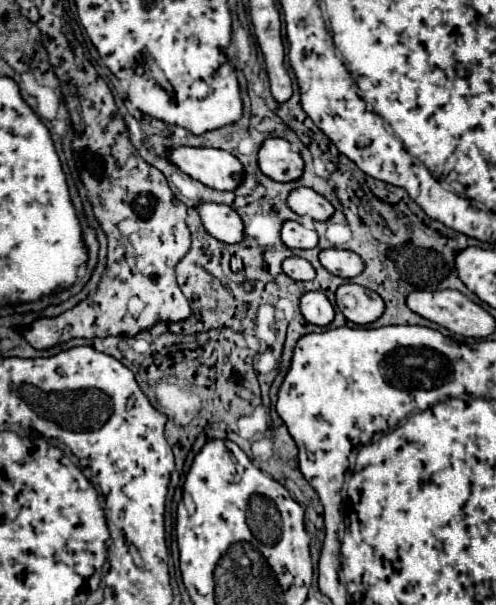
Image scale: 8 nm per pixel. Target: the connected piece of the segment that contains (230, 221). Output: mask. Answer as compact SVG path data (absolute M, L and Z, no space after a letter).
M201 203L199 215L203 227L223 243L239 243L243 239L243 221L235 209L217 203Z

